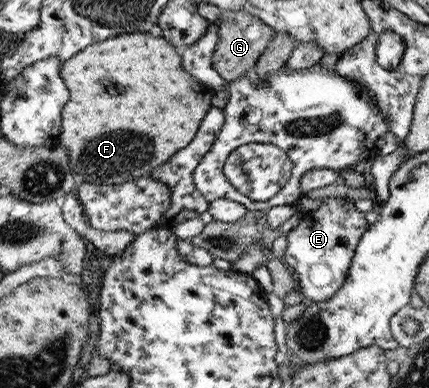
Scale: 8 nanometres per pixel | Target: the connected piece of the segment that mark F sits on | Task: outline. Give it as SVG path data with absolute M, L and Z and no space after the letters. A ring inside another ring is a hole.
M148 31L134 32L108 38L81 52L63 61L60 68L70 97L62 110L59 143L69 151L71 167L80 183L117 185L137 180L190 145L213 106L216 91L181 68L182 55L174 43Z

